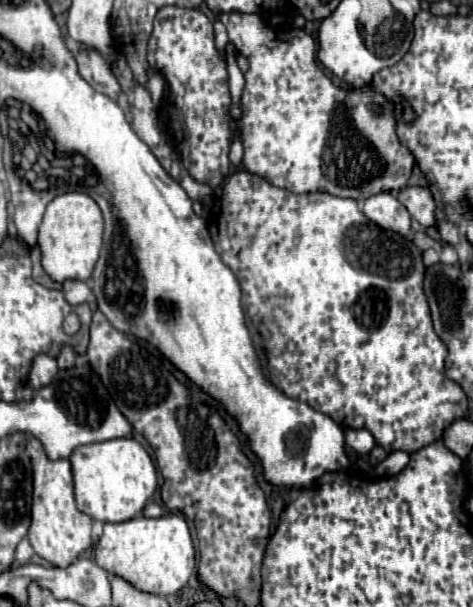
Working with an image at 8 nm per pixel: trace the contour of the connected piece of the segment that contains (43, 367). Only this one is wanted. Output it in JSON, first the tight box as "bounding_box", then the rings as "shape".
{"bounding_box":[28,356,58,390],"shape":[[[38,356],[32,364],[32,372],[30,372],[30,378],[28,378],[28,386],[32,390],[40,390],[44,386],[48,386],[54,376],[58,372],[58,366],[56,366],[56,360],[50,358],[50,356]]]}

